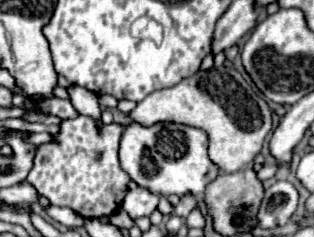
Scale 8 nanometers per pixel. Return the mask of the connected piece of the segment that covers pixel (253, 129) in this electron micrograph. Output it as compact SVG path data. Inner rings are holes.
M212 68L184 78L180 84L148 94L130 112L136 124L152 126L158 122L178 122L200 128L210 138L210 160L222 172L238 172L252 164L260 154L266 134L272 130L272 110L264 98L234 68Z

